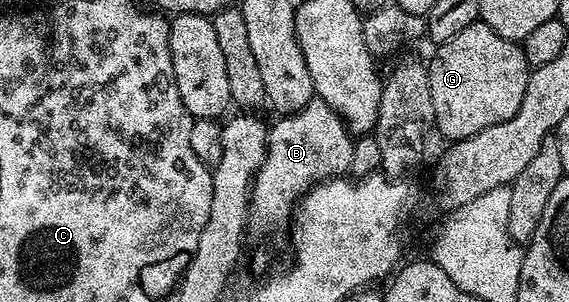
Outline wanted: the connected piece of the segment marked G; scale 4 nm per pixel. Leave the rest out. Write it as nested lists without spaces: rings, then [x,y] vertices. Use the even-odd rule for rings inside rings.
[[[477,22],[466,26],[454,38],[435,49],[432,61],[427,61],[430,95],[434,104],[435,131],[449,136],[449,141],[465,140],[486,126],[498,126],[518,114],[522,106],[522,94],[526,94],[529,67],[524,57],[524,49],[517,41],[502,38],[490,25]]]

